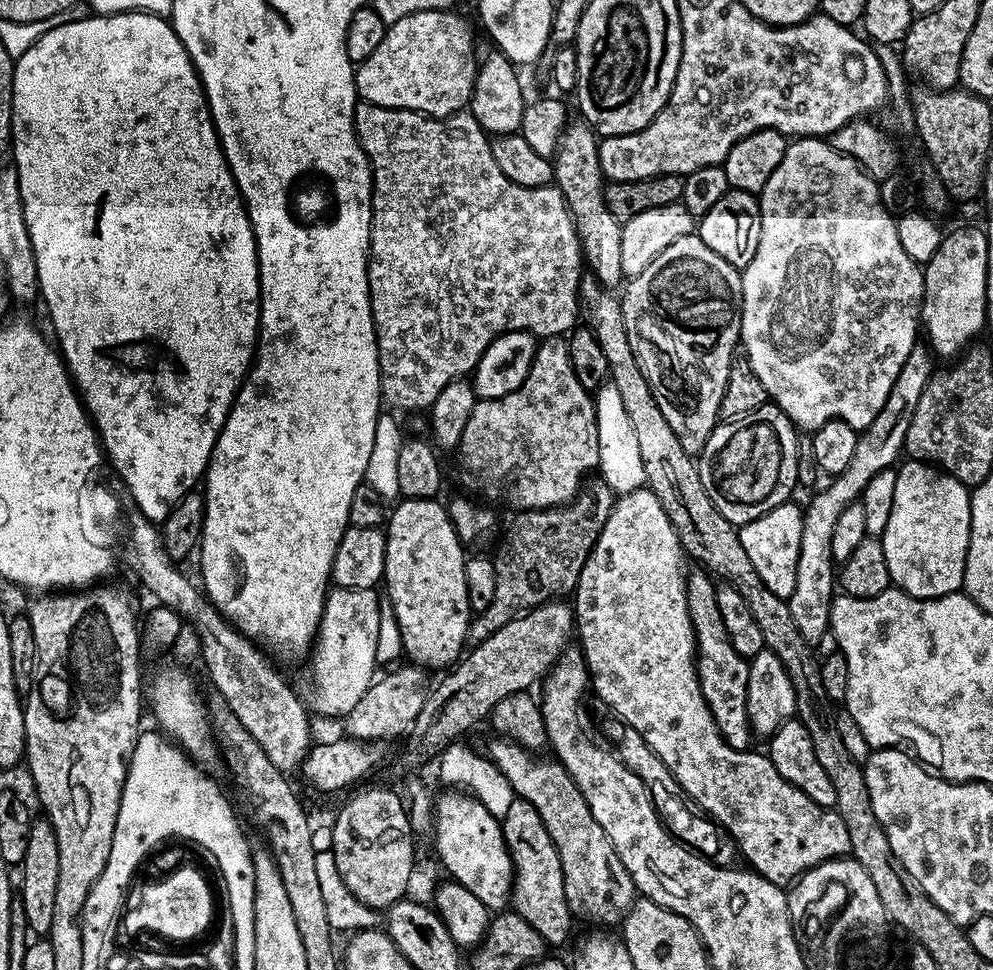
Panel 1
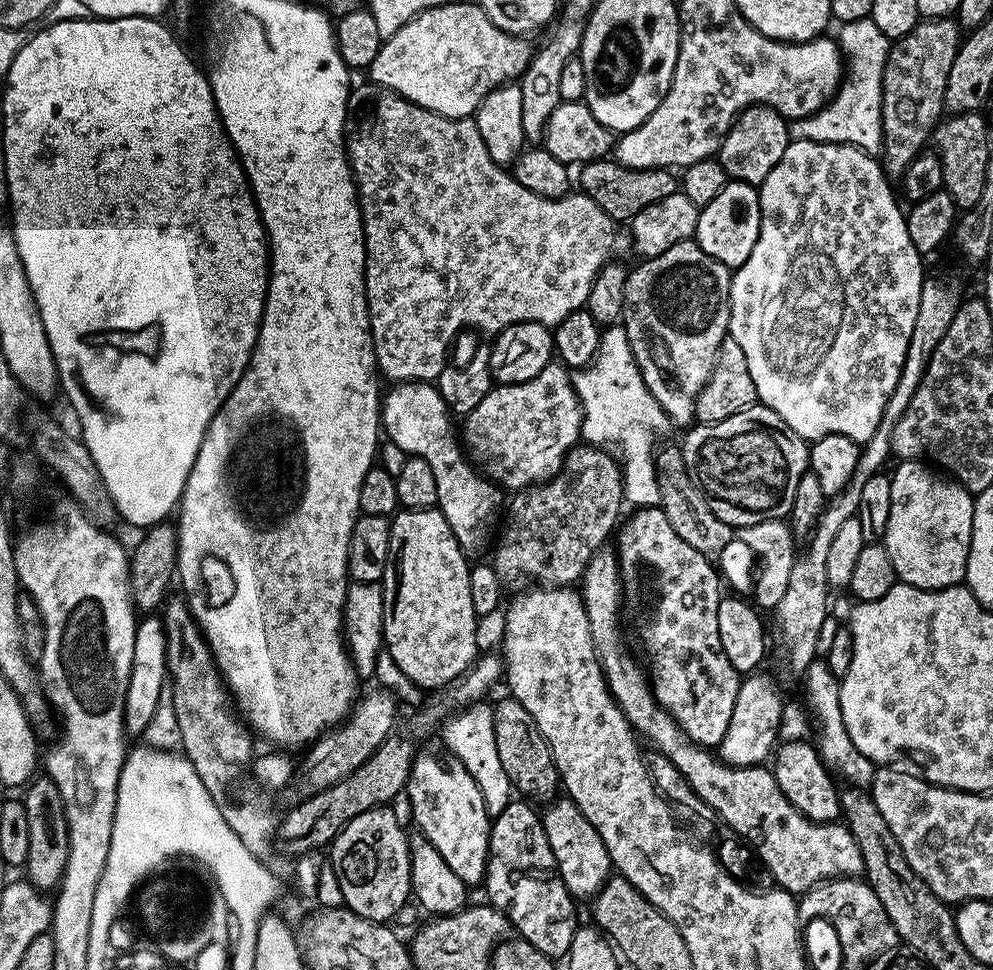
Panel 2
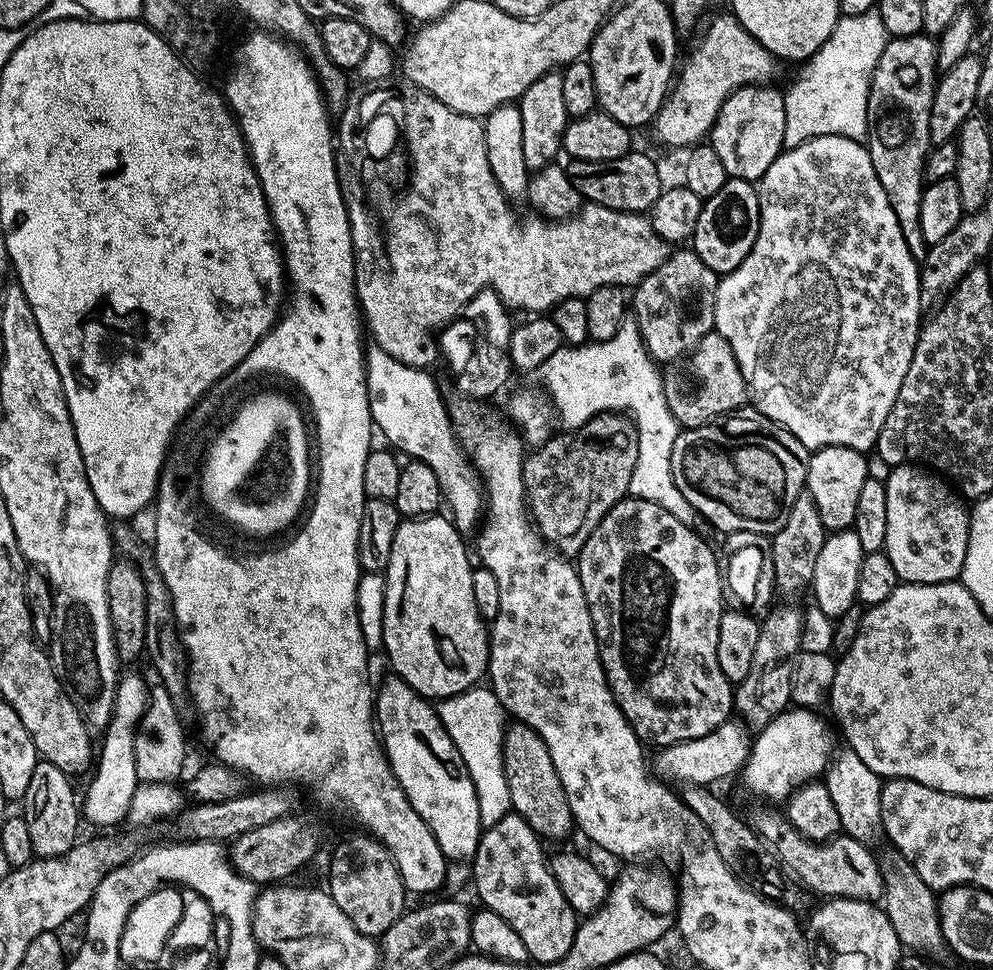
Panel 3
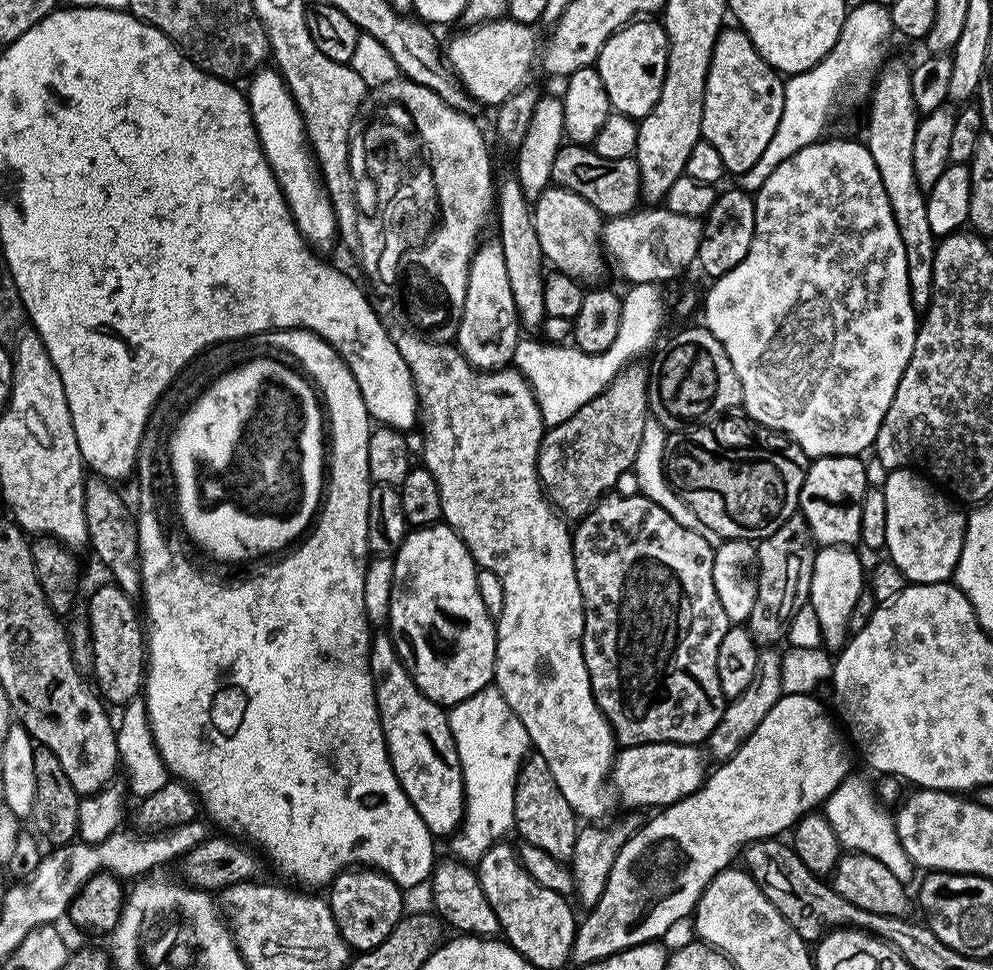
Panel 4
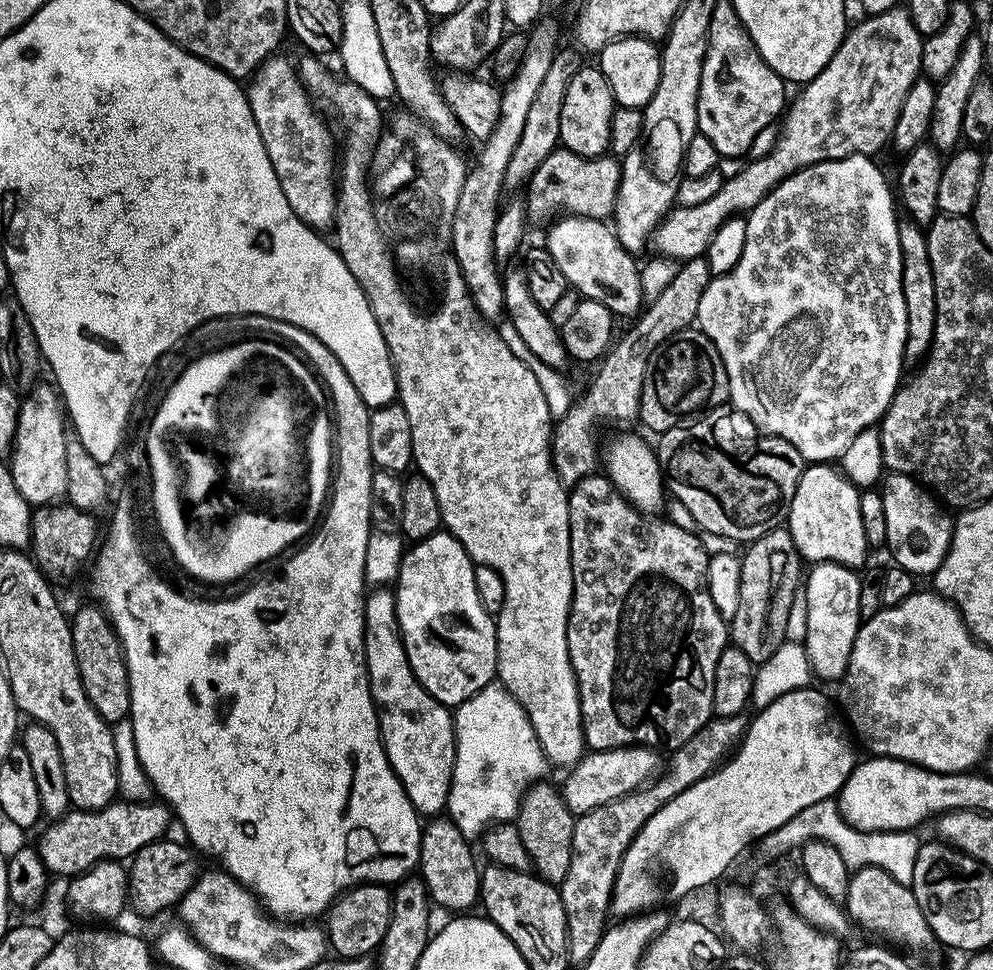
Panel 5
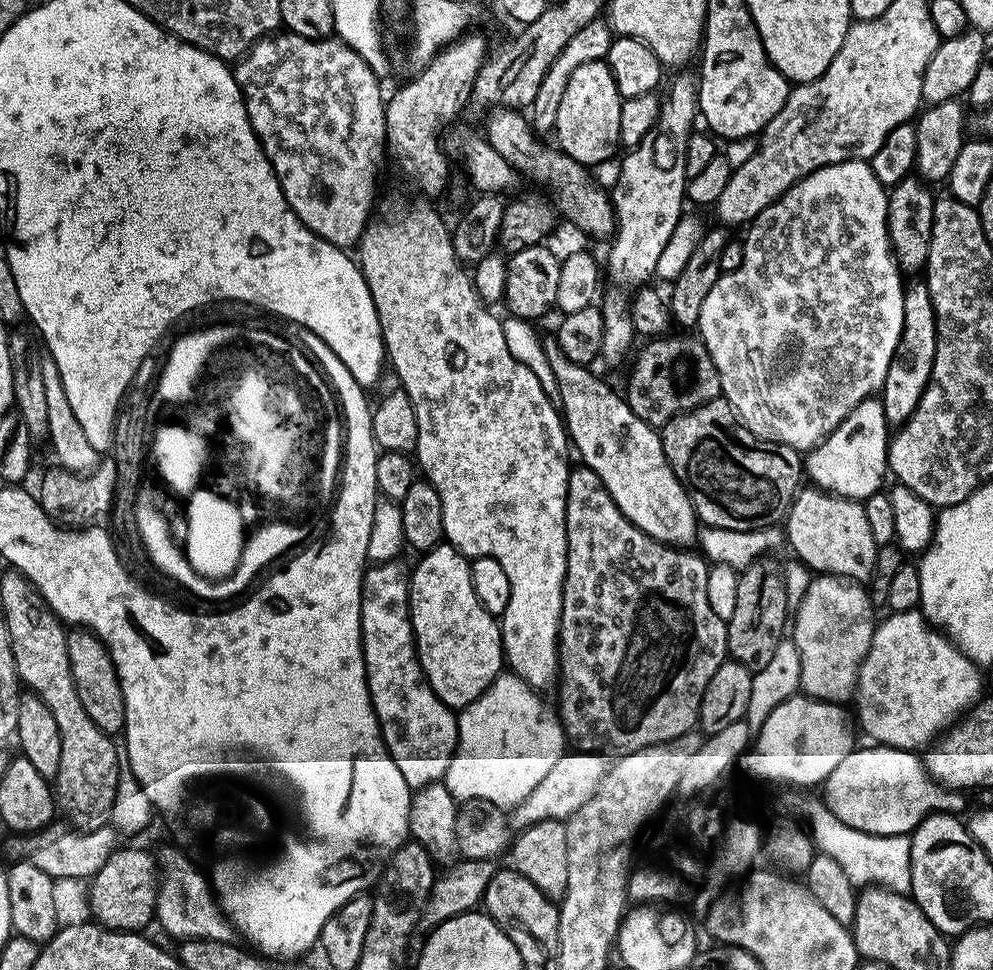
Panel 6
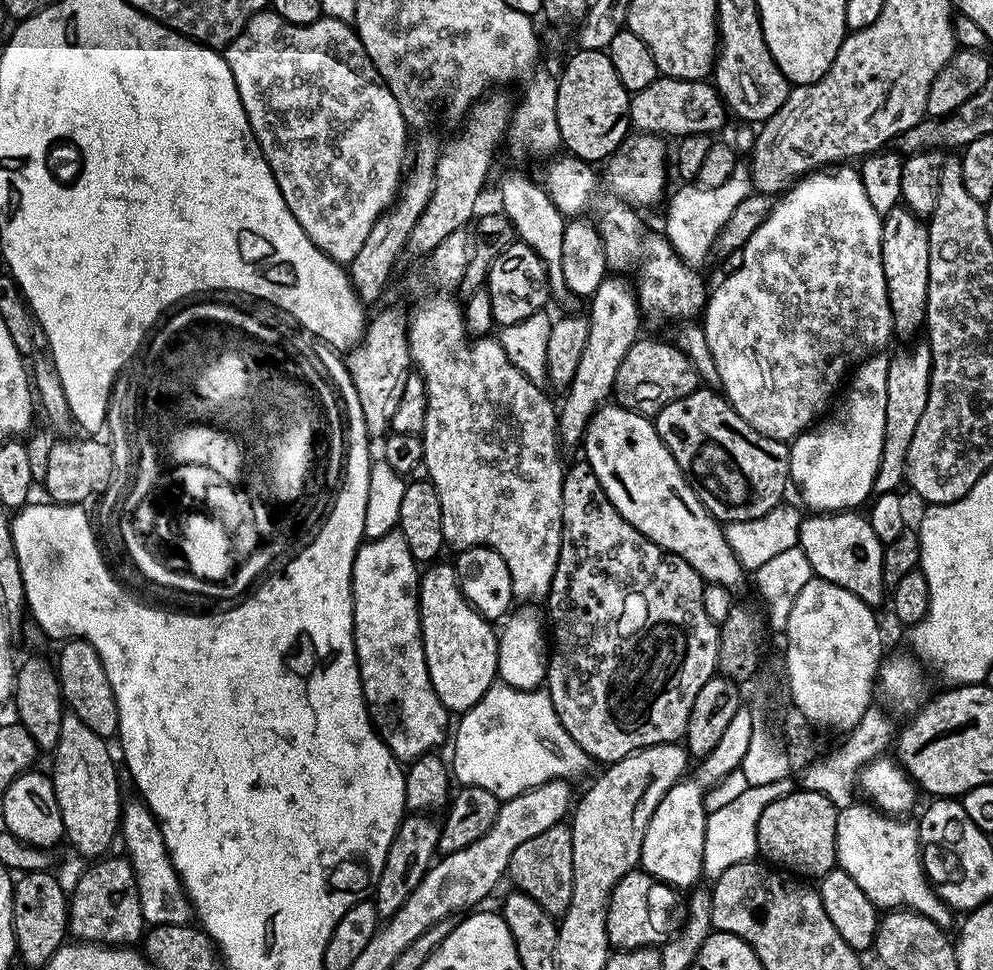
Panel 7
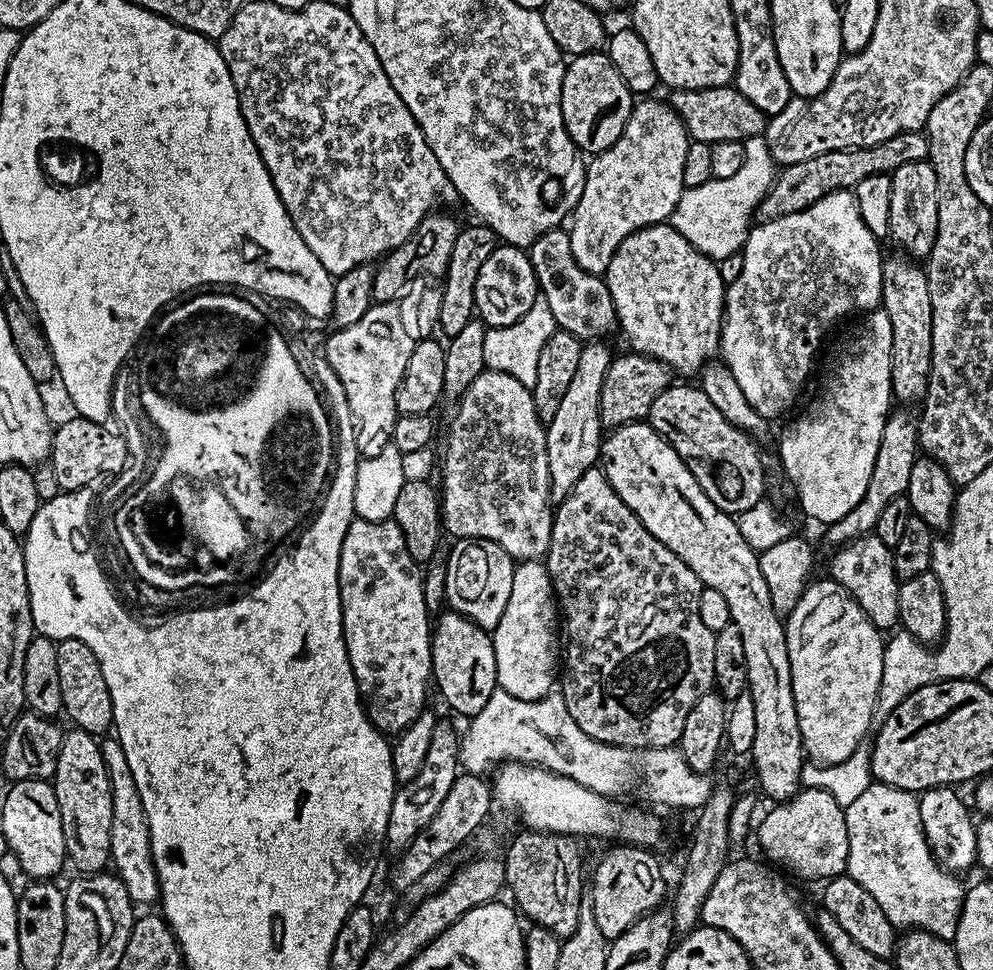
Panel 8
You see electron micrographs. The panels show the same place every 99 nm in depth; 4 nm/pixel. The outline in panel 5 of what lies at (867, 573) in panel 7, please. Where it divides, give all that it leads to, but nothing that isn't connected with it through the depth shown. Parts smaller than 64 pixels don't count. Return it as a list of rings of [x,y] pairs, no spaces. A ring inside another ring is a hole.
[[[812,462],[805,467],[790,502],[786,527],[805,561],[812,560],[813,565],[841,564],[843,568],[860,570],[870,555],[866,530],[862,530],[861,489],[839,467],[832,467],[836,466],[828,462]]]

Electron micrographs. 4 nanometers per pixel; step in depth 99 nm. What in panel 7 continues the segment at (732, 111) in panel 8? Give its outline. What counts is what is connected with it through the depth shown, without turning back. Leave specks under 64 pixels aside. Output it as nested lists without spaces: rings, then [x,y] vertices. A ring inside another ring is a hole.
[[[657,75],[656,80],[646,86],[646,90],[631,93],[628,118],[631,127],[640,134],[659,134],[664,138],[683,138],[694,134],[711,137],[712,132],[718,131],[730,120],[730,113],[715,83],[707,79],[679,80]]]

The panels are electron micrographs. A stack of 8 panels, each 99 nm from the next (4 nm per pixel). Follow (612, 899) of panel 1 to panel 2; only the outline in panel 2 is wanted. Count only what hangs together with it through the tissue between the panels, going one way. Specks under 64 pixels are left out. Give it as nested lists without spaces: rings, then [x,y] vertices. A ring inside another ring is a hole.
[[[556,798],[545,808],[548,809],[543,809],[542,819],[546,838],[550,842],[550,850],[556,859],[556,869],[560,872],[566,890],[574,898],[595,897],[613,871],[612,859],[606,850],[606,842],[602,842],[598,830],[590,826],[586,814],[582,814],[582,810],[578,810],[578,806],[572,800]]]

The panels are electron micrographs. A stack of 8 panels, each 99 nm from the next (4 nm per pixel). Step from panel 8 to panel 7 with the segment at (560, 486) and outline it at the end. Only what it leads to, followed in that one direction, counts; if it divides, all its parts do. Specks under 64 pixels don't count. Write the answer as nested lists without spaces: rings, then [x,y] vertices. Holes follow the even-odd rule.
[[[605,275],[596,293],[591,296],[592,304],[586,309],[590,334],[586,338],[586,347],[582,350],[582,359],[578,362],[578,371],[570,386],[563,393],[564,405],[558,408],[558,435],[561,445],[579,445],[584,439],[586,426],[592,416],[613,395],[614,378],[618,378],[618,366],[622,366],[622,358],[626,358],[626,350],[634,346],[641,335],[640,320],[642,313],[636,299],[636,290],[628,284],[623,275]]]

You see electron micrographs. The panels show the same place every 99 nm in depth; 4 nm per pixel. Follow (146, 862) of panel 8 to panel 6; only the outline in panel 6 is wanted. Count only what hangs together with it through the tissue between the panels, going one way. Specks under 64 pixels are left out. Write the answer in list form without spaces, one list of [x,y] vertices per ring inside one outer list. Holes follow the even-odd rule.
[[[164,844],[155,849],[154,855],[158,865],[158,887],[156,889],[155,923],[176,942],[185,940],[232,940],[234,929],[231,920],[225,916],[212,891],[207,875],[196,869],[196,864],[184,852],[179,852],[172,844]]]

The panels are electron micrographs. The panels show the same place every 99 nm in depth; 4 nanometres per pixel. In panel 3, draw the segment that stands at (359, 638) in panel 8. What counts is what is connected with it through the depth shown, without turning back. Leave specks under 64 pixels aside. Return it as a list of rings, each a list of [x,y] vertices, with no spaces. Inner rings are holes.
[[[388,674],[374,696],[374,719],[392,774],[418,818],[422,818],[434,834],[444,859],[471,861],[478,850],[482,831],[478,794],[466,770],[466,762],[462,762],[458,746],[454,746],[442,726],[437,709],[400,676]]]

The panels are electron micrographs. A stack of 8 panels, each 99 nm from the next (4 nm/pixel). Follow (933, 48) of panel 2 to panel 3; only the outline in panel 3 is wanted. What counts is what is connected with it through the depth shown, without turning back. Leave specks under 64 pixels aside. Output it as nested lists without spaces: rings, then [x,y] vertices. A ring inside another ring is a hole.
[[[893,39],[886,54],[882,54],[882,62],[878,62],[878,70],[874,70],[868,91],[866,143],[870,162],[874,162],[874,174],[878,174],[878,182],[882,182],[886,202],[890,202],[890,210],[894,210],[894,222],[898,222],[902,242],[906,242],[906,252],[918,274],[923,273],[933,246],[922,230],[922,210],[930,183],[930,164],[923,142],[930,95],[929,53],[929,45],[923,39]]]

